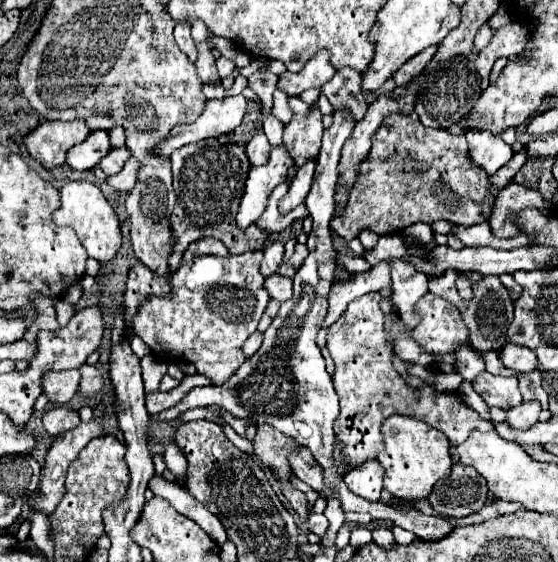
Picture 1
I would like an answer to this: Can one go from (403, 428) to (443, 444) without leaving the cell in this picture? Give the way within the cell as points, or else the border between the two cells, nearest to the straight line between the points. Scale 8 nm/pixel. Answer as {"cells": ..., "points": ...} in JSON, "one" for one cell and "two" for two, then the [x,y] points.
{"cells":"one","points":[[417,435]]}

